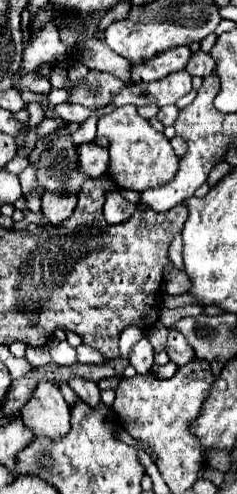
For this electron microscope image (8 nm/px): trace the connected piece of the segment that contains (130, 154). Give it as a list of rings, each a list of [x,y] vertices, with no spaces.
[[[122,105],[116,111],[102,115],[97,122],[96,136],[104,136],[110,141],[108,175],[122,189],[142,193],[168,183],[176,175],[179,158],[174,155],[170,141],[162,133],[154,131],[150,123],[136,113],[134,105]]]

